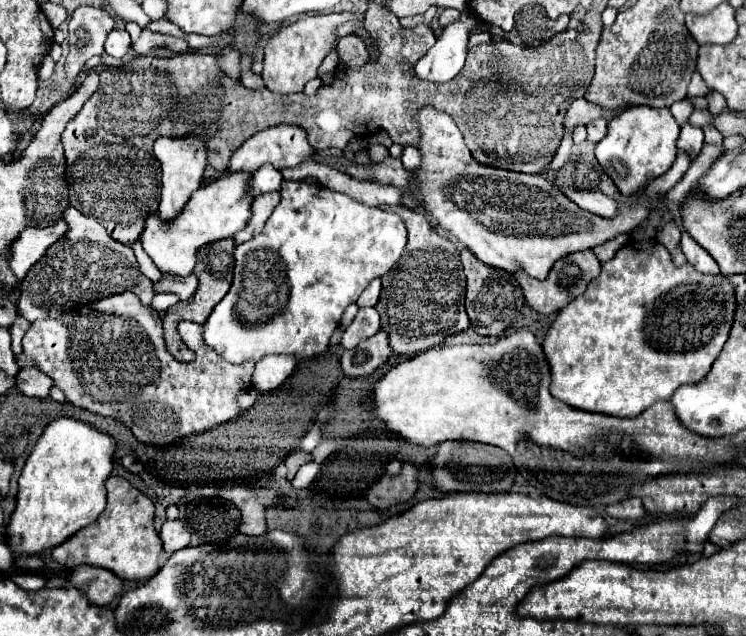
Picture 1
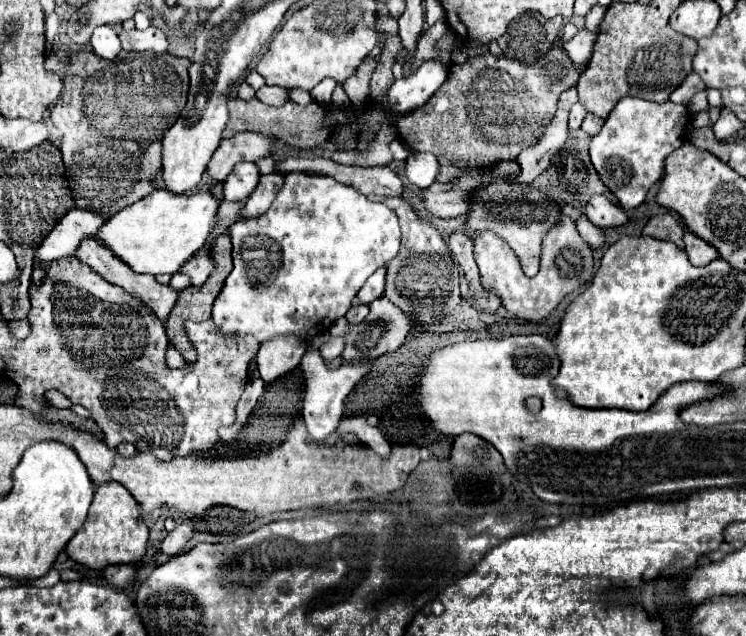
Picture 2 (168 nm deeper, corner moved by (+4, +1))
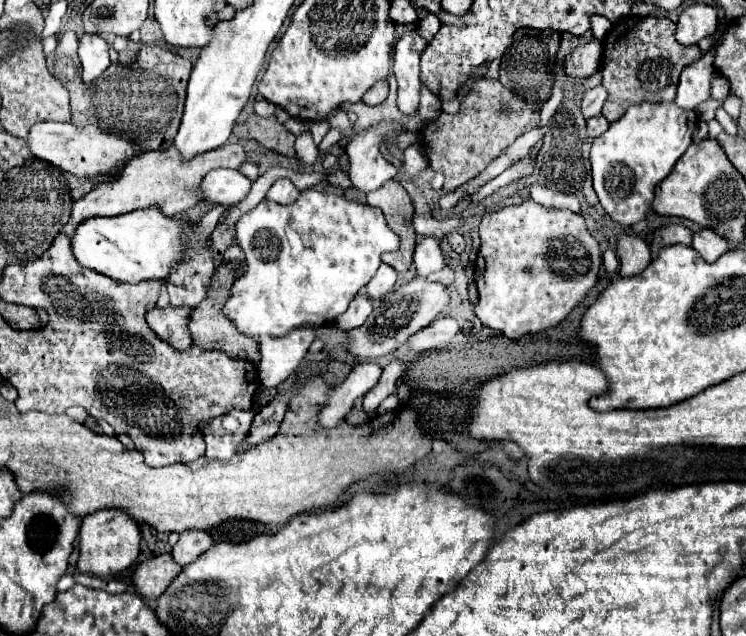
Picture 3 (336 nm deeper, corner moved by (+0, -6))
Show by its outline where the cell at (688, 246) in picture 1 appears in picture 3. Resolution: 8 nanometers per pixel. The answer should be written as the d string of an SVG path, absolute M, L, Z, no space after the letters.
M705 228L693 234L693 248L707 260L715 262L723 252L729 250L729 244L723 236L719 236L715 230Z

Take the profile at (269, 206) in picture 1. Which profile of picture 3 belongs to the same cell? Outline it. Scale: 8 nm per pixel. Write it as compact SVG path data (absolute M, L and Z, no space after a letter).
M281 178L281 180L277 180L277 182L269 188L267 198L269 198L269 200L275 200L275 202L279 202L279 204L293 204L293 202L299 198L299 194L301 194L301 192L295 188L295 184L293 184L291 180Z

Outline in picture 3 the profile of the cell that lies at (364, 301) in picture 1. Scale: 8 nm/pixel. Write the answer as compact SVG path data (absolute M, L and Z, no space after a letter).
M381 264L377 274L373 276L373 280L367 284L367 294L375 300L383 298L395 286L395 282L397 282L397 272L391 266Z

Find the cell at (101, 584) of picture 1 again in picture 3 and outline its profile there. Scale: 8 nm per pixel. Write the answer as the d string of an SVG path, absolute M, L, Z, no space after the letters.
M171 554L151 556L133 572L133 586L145 598L159 598L181 570L183 566L179 566Z

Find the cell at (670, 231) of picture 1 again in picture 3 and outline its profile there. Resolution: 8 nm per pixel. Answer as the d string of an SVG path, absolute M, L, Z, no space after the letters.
M667 224L663 228L659 228L653 236L653 242L651 242L651 252L653 252L653 258L659 254L661 248L665 246L671 246L671 244L685 244L685 246L691 246L691 230L683 224Z

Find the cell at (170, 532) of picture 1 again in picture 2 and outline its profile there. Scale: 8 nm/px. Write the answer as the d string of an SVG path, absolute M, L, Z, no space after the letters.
M181 523L173 531L167 533L167 537L161 543L161 551L165 555L169 555L169 557L179 555L187 547L187 543L191 541L191 537L193 537L193 527L189 523Z

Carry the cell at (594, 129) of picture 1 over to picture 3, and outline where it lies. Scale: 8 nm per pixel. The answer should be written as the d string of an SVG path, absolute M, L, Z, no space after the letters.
M603 114L593 116L593 118L589 118L589 120L587 120L587 134L589 134L591 138L601 136L607 128L609 128L609 122L605 120L605 116L603 116Z

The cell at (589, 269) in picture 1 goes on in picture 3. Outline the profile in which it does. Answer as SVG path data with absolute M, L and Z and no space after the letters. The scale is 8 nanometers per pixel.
M523 200L517 206L485 214L479 234L481 248L475 260L479 302L473 314L483 326L507 338L519 338L559 324L597 282L601 250L581 214Z

